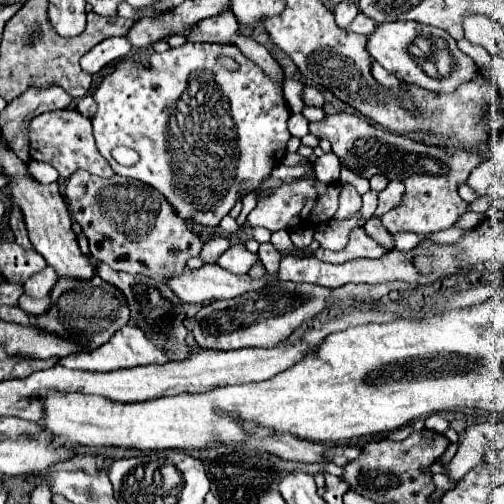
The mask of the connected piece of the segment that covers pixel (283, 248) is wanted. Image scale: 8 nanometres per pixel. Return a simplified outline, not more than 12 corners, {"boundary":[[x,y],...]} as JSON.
{"boundary":[[288,230],[272,232],[272,240],[282,256],[302,256],[292,248]]}

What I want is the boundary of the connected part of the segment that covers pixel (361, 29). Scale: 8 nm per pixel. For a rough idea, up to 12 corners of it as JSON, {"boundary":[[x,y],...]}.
{"boundary":[[358,14],[348,30],[370,36],[376,30],[370,18]]}

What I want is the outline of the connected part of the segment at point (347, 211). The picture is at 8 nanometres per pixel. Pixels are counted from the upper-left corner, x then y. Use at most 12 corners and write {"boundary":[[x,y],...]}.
{"boundary":[[340,184],[340,208],[336,220],[348,218],[362,208],[358,190]]}

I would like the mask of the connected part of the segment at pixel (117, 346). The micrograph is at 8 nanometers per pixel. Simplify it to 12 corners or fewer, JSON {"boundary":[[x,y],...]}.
{"boundary":[[136,324],[104,346],[70,354],[62,366],[112,372],[170,362]]}

